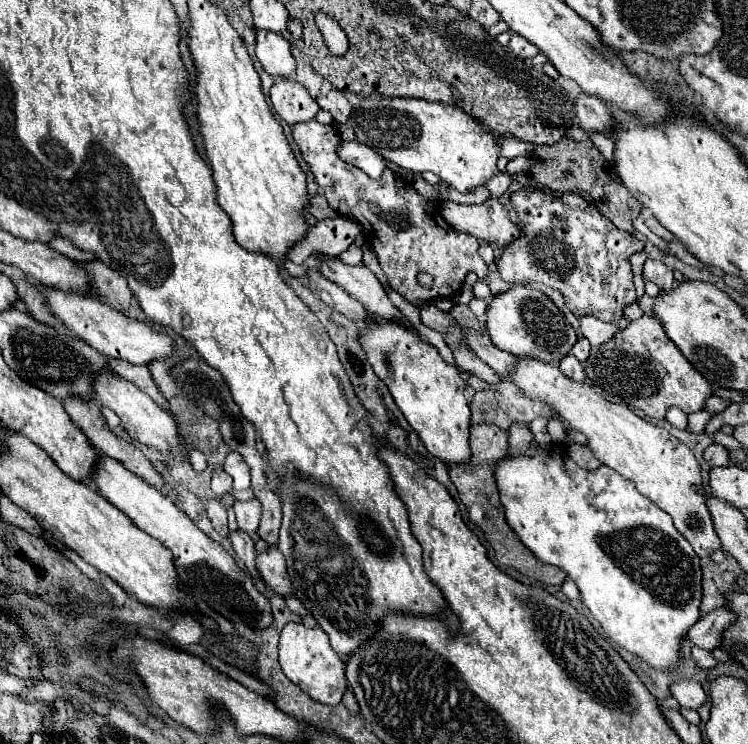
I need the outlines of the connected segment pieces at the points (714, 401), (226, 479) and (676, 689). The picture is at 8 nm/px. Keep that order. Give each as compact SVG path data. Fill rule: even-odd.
M712 395L708 401L706 401L706 407L708 411L714 411L714 413L722 413L726 407L730 405L730 399L724 399L724 397L718 397L718 395Z
M218 465L214 469L214 473L212 473L212 491L214 491L214 497L220 499L230 489L232 489L232 477L222 469L222 465Z
M678 679L678 681L672 685L672 697L674 697L684 709L694 709L694 711L698 711L698 709L708 701L702 685L696 683L696 681L688 681L688 679Z

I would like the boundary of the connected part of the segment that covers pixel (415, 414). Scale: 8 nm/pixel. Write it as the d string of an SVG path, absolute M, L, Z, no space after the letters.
M380 317L374 321L360 335L360 343L372 369L390 389L406 421L434 457L442 459L446 465L468 463L472 457L468 445L470 407L464 397L466 383L462 381L460 371L454 365L442 361L436 347L422 341L418 333L406 329L400 323L382 321Z

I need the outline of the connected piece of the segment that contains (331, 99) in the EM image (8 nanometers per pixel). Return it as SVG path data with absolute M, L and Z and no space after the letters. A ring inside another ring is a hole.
M332 89L328 95L318 97L316 103L320 105L320 109L328 111L328 113L334 117L336 123L346 123L348 117L350 117L350 113L352 113L350 101L346 101L344 93L338 91L338 89Z

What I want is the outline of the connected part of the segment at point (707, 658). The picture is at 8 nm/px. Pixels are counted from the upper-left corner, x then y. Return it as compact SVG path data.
M692 647L692 657L694 661L698 663L698 667L704 667L704 669L712 669L718 661L712 657L710 651L706 649L698 649L698 647Z

